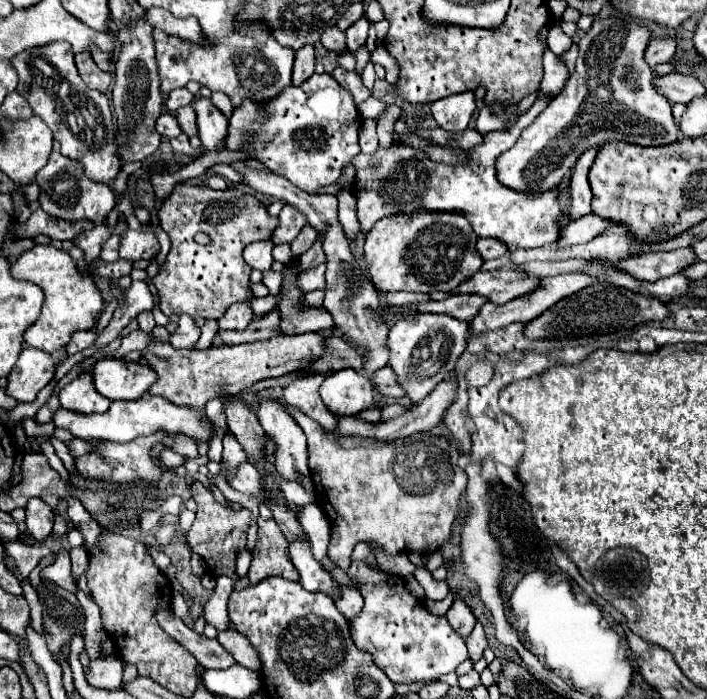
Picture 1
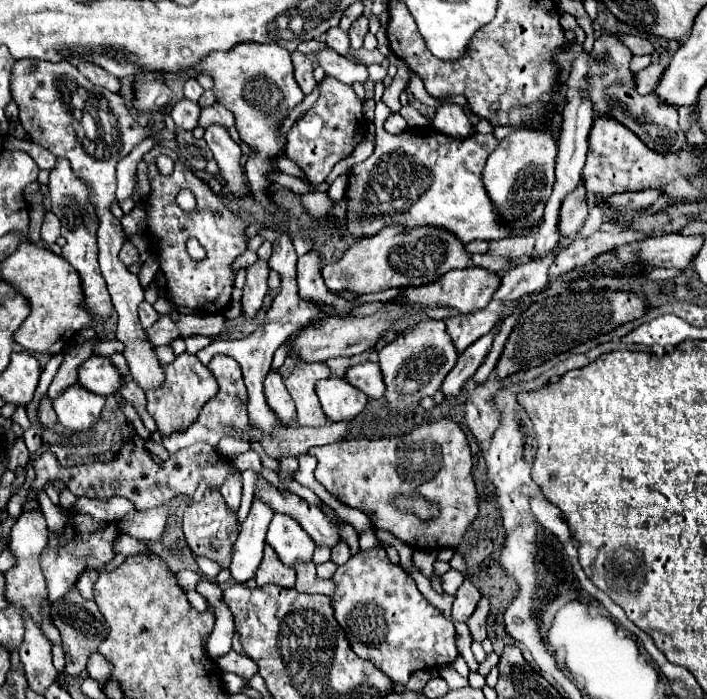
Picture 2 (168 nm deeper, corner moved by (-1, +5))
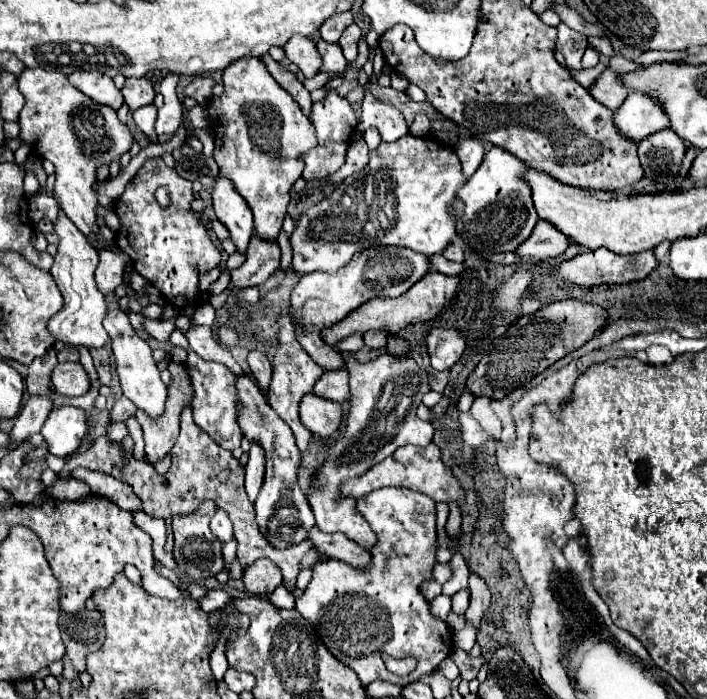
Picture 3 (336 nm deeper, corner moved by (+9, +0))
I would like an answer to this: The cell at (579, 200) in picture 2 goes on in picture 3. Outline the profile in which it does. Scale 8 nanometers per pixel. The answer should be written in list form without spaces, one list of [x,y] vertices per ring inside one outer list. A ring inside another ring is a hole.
[[[538,220],[532,238],[528,238],[524,246],[518,246],[516,252],[524,258],[530,256],[534,262],[540,262],[544,258],[562,254],[568,246],[570,246],[570,238],[566,234],[560,234],[560,230],[556,230],[550,222]]]

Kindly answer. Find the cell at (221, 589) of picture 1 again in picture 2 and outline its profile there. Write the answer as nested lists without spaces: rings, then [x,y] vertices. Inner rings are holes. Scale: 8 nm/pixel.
[[[258,493],[254,495],[250,515],[240,527],[240,535],[234,543],[234,553],[232,553],[232,563],[230,563],[230,573],[238,583],[246,583],[256,575],[256,569],[262,561],[262,549],[266,541],[266,529],[272,519],[274,511],[270,505],[266,505]]]

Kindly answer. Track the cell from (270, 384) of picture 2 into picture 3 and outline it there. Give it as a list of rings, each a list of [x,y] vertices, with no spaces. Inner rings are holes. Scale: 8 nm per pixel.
[[[260,350],[250,352],[250,354],[248,354],[248,364],[250,364],[252,376],[254,376],[256,382],[258,382],[258,388],[260,388],[262,392],[268,392],[270,378],[272,378],[272,366],[270,366],[266,354],[260,352]]]

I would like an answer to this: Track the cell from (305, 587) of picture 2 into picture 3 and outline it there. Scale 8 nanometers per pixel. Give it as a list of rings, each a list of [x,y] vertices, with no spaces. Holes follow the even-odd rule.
[[[184,408],[180,416],[180,435],[178,442],[172,448],[172,466],[166,474],[158,474],[150,462],[138,462],[134,456],[124,456],[122,454],[122,444],[120,442],[108,442],[106,436],[100,436],[92,448],[78,452],[70,464],[64,466],[64,470],[58,474],[62,478],[72,476],[72,470],[76,466],[84,466],[88,470],[98,470],[104,474],[114,476],[116,480],[130,484],[134,488],[134,494],[142,502],[142,510],[150,516],[158,518],[172,518],[176,514],[190,514],[196,510],[196,506],[210,498],[216,502],[218,508],[226,510],[230,514],[230,520],[234,524],[234,536],[238,540],[238,560],[246,568],[258,558],[270,558],[284,576],[284,586],[288,592],[296,588],[296,578],[300,572],[300,560],[304,554],[312,548],[310,542],[300,542],[288,550],[272,550],[268,542],[264,542],[256,520],[254,520],[254,504],[248,502],[244,494],[244,468],[238,464],[236,458],[224,448],[220,448],[204,430],[200,430],[194,420],[192,420],[192,410]]]

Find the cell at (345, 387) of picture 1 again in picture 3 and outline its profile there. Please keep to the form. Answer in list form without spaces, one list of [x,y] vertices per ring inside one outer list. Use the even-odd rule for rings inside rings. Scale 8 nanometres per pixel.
[[[310,392],[300,402],[300,418],[312,434],[330,438],[342,422],[342,404]]]

